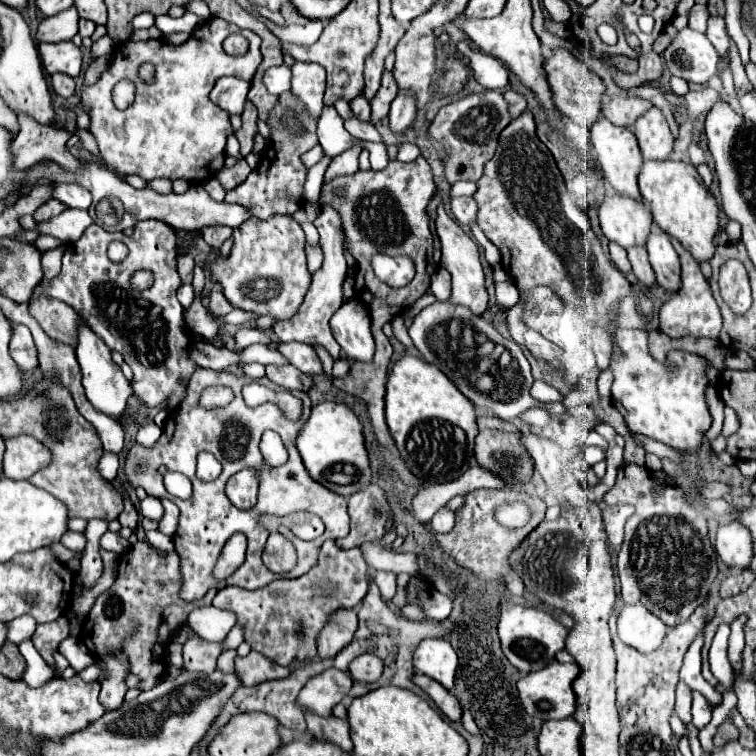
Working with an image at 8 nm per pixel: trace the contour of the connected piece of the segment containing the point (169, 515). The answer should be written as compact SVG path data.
M163 498L161 504L163 504L163 508L165 508L165 514L163 514L163 518L159 520L159 532L167 534L167 536L173 536L175 530L177 530L179 508L177 508L171 500L167 500L167 498Z

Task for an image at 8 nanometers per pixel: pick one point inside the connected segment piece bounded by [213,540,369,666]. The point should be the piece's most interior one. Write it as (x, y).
(282, 620)

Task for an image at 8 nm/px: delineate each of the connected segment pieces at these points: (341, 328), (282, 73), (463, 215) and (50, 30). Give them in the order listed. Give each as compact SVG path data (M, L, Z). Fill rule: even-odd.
M345 300L331 318L331 330L349 360L369 362L373 358L371 318L367 308L357 300Z
M285 64L269 68L263 76L263 82L265 82L269 94L279 96L279 94L291 90L291 70Z
M461 196L461 198L451 198L451 212L461 224L467 224L475 220L477 214L477 204L471 196Z
M71 6L55 16L45 18L39 24L37 30L37 40L39 42L63 42L63 40L71 40L77 34L77 26L79 26L79 14L77 8Z

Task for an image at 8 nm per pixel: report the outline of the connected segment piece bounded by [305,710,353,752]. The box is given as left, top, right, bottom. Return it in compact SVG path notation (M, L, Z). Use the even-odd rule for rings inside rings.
M305 710L305 720L307 720L307 730L319 738L319 740L329 740L337 746L341 746L345 752L351 752L353 744L349 738L349 724L343 718L337 716L317 716L311 710Z

